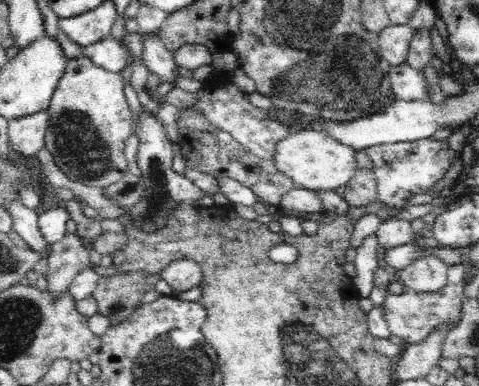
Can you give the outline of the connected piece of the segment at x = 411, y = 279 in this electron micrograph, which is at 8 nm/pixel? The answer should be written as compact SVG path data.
M421 232L420 239L413 239L412 243L420 247L420 256L404 268L397 272L397 279L404 290L413 291L418 294L439 292L447 284L448 265L437 256L429 254L431 246L425 246Z

